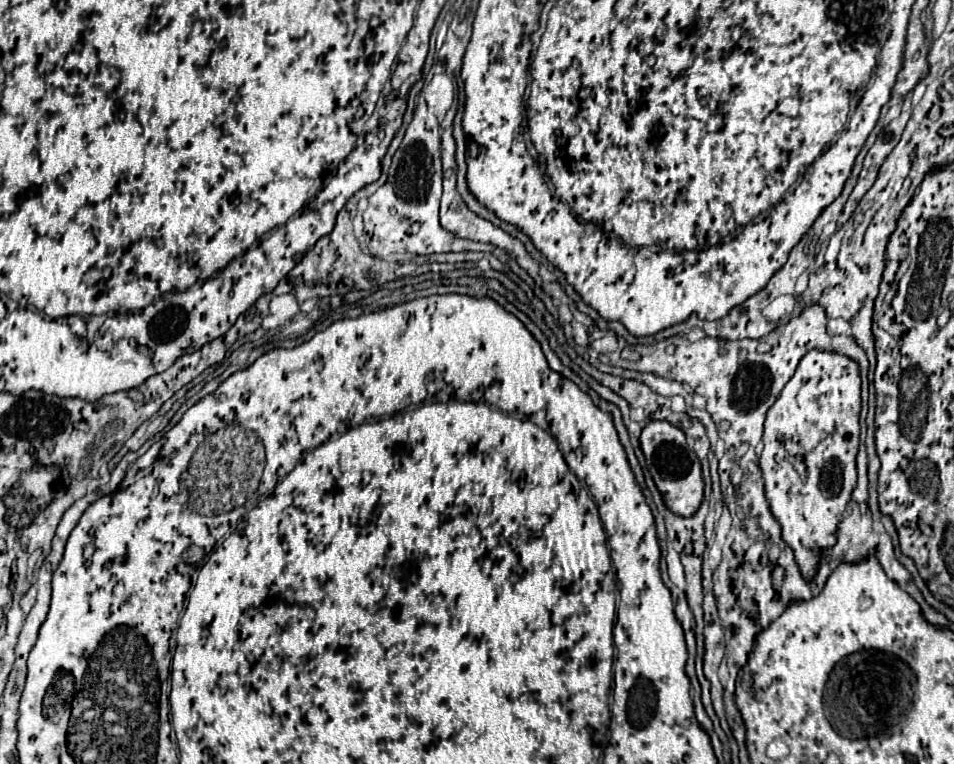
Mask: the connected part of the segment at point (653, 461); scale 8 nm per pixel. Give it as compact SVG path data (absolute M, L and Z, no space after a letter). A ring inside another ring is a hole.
M651 421L641 433L641 449L645 453L649 473L657 489L661 491L665 505L681 517L691 517L693 513L697 513L703 501L705 483L701 477L701 463L697 461L693 449L689 449L685 433L667 421Z

